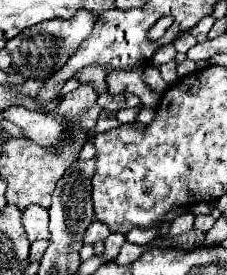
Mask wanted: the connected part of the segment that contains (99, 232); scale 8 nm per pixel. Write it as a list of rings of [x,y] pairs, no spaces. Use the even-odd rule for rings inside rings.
[[[92,221],[92,225],[90,225],[90,227],[86,229],[86,233],[84,233],[84,243],[94,245],[94,243],[98,243],[98,241],[104,241],[108,235],[110,235],[110,231],[108,231],[108,227],[106,227],[104,223]]]

